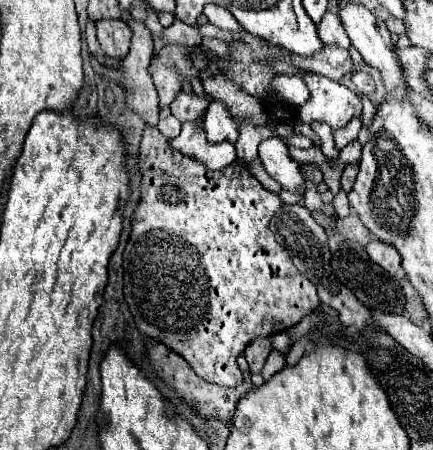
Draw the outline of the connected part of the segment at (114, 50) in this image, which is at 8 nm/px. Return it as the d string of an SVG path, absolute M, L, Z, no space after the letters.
M101 19L97 21L97 39L107 57L123 59L129 51L131 29L121 19Z

